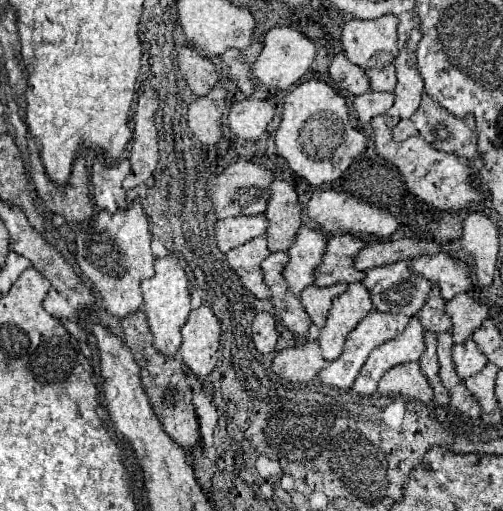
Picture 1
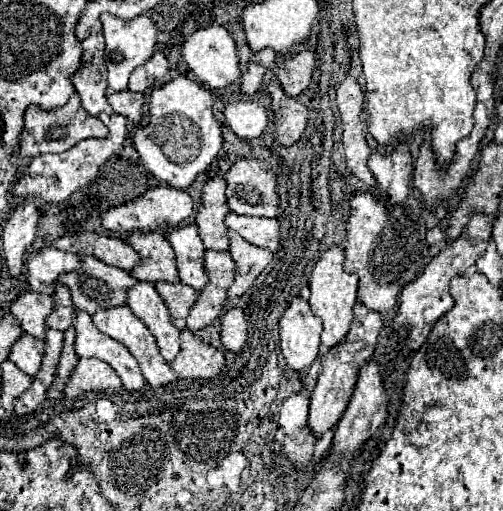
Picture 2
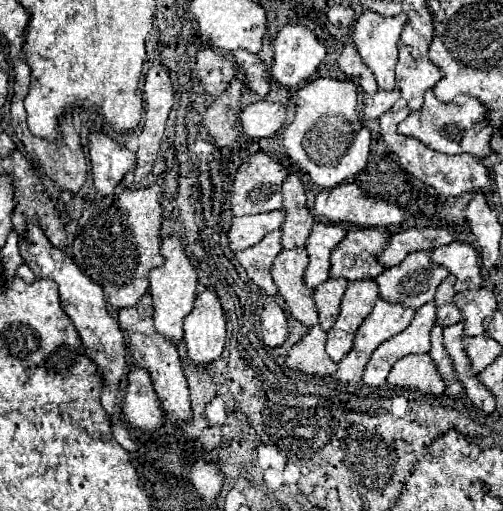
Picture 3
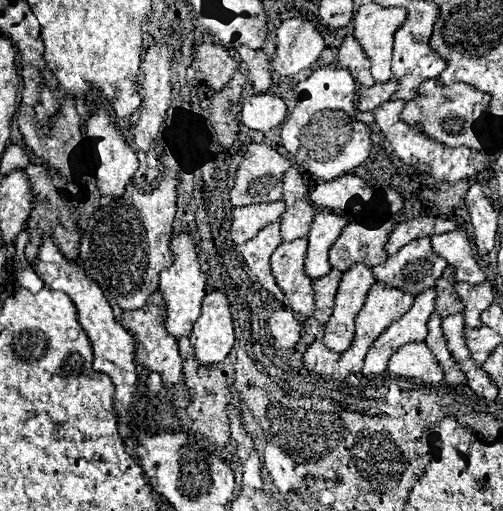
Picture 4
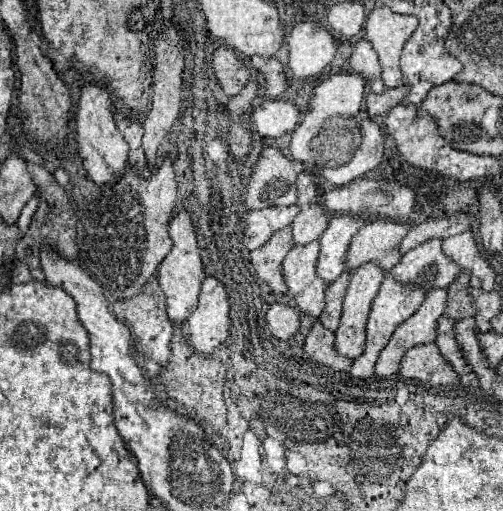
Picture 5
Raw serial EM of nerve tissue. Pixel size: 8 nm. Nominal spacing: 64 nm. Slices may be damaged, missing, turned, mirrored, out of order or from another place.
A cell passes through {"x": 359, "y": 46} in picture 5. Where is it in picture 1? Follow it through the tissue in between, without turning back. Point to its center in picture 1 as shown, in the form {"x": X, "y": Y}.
{"x": 347, "y": 78}

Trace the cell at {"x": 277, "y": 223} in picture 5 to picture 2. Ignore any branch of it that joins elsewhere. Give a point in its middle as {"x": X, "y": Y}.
{"x": 263, "y": 232}

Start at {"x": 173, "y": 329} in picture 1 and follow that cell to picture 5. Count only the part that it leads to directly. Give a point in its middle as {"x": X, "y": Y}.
{"x": 180, "y": 274}

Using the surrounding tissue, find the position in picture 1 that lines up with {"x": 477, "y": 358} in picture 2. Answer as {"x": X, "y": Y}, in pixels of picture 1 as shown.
{"x": 25, "y": 358}

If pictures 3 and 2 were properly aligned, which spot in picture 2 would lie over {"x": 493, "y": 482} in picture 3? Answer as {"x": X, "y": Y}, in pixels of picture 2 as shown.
{"x": 9, "y": 482}

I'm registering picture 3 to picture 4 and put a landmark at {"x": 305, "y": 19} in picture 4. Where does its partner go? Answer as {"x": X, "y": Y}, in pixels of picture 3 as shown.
{"x": 311, "y": 26}

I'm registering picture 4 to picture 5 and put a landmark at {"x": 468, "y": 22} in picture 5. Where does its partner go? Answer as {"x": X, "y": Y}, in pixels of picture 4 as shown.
{"x": 462, "y": 15}

